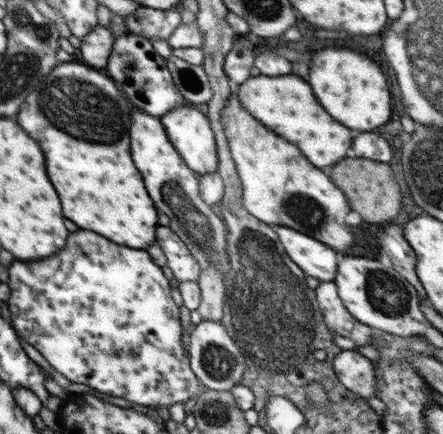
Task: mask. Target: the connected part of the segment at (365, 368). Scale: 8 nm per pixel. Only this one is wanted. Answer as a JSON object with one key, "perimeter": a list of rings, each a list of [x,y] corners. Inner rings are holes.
{"perimeter":[[[342,350],[333,358],[333,371],[339,382],[361,398],[374,398],[376,374],[373,362],[356,350]]]}

